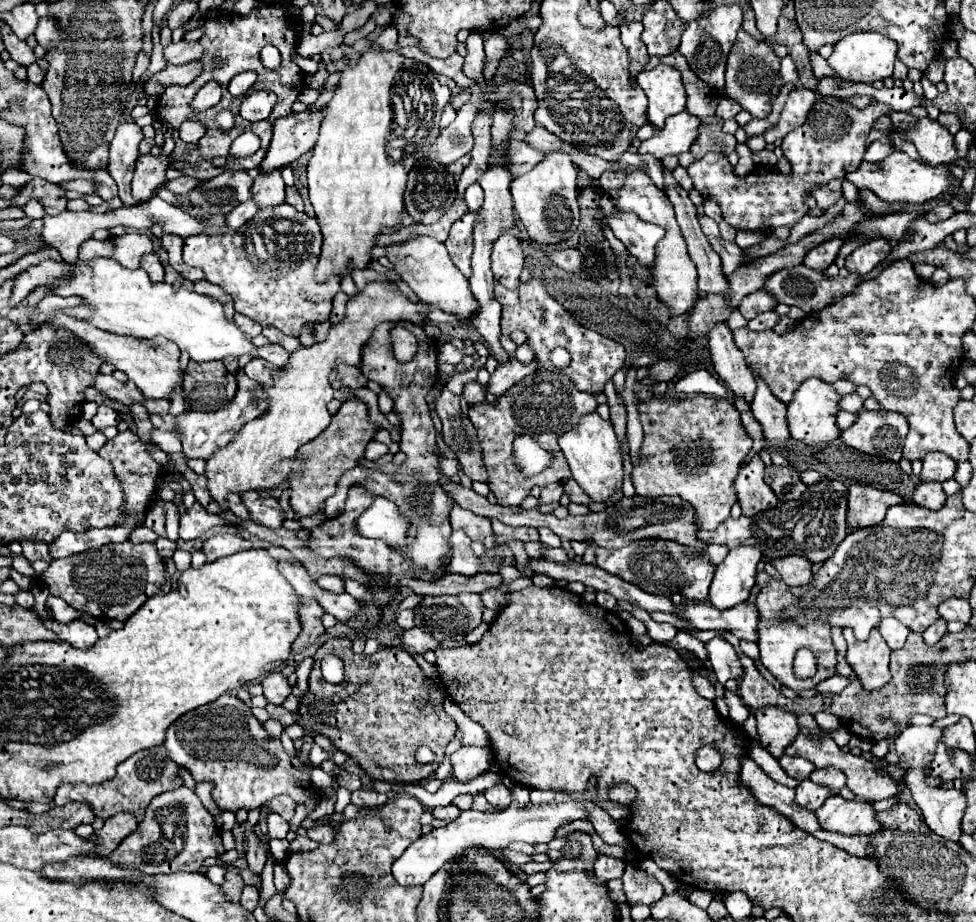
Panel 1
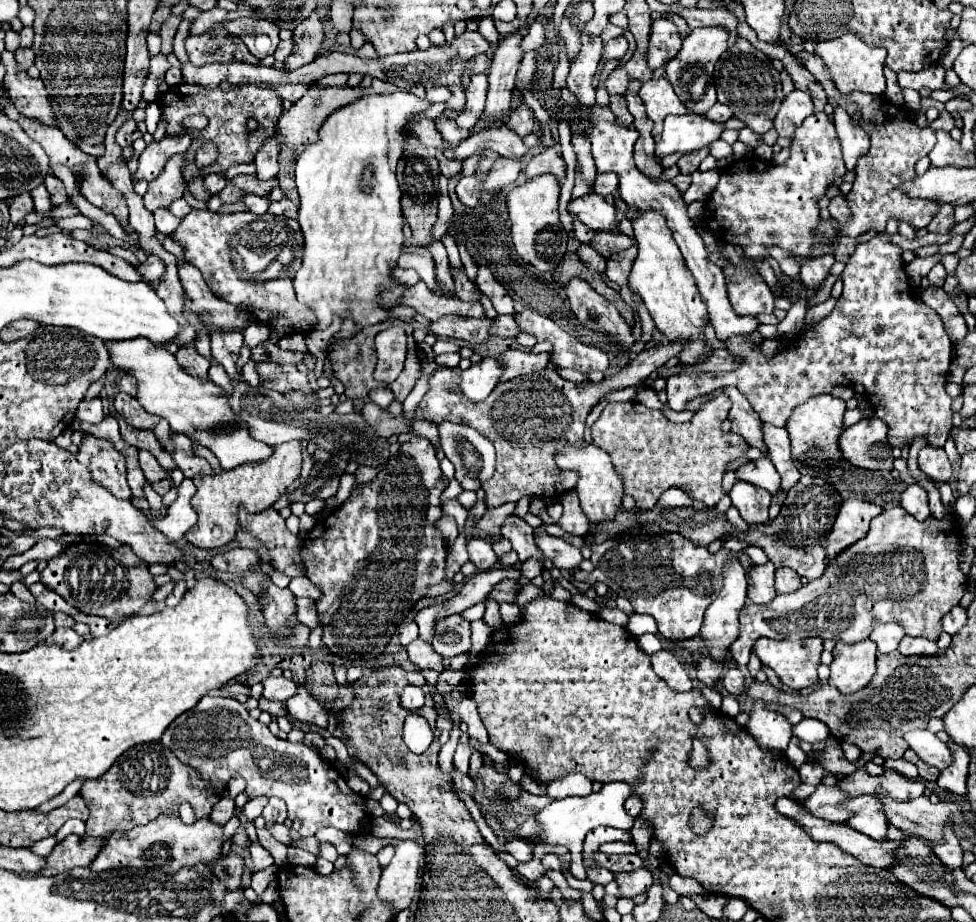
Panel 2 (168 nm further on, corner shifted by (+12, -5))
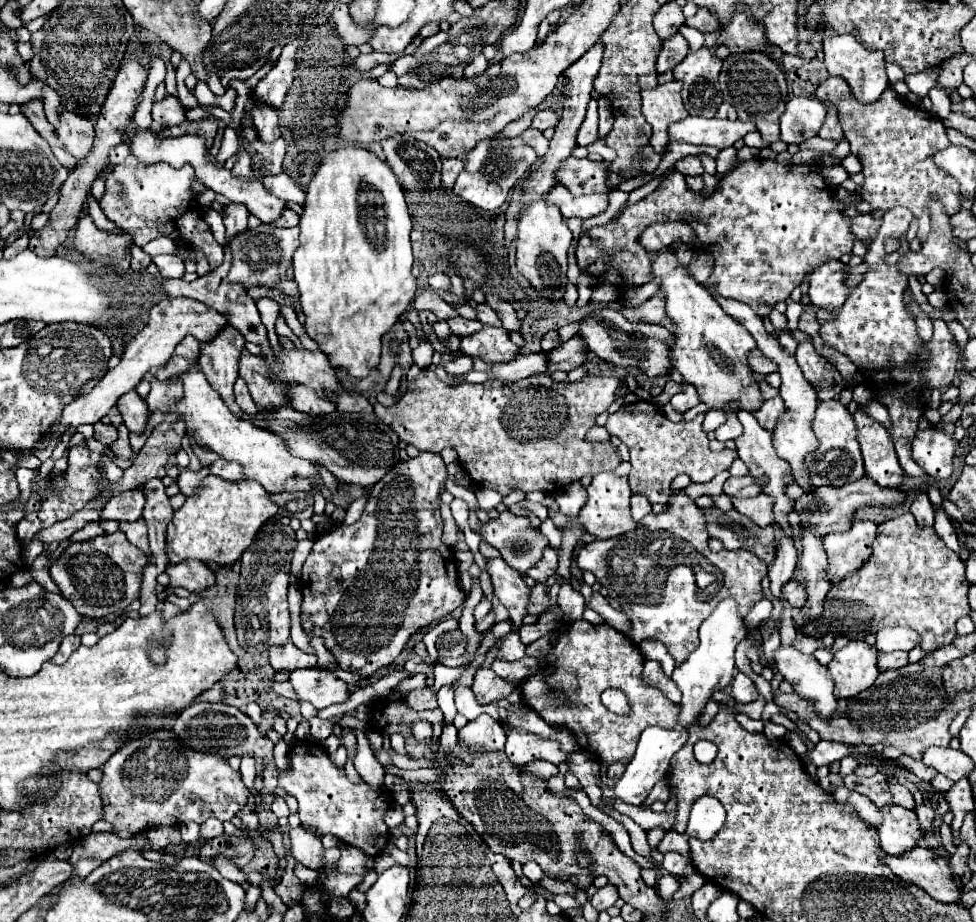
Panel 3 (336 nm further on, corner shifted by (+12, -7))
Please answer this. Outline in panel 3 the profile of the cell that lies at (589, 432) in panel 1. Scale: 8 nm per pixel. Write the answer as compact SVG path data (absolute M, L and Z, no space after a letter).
M609 471L593 475L591 485L587 487L587 503L579 511L579 521L583 523L585 531L595 535L597 539L611 539L615 535L633 531L637 523L631 519L629 497L631 497L631 489L625 477L617 477L615 473L609 473Z

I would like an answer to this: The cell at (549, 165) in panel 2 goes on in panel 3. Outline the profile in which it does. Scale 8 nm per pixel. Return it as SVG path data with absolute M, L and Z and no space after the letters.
M569 157L561 161L555 171L555 181L563 183L573 195L589 195L589 193L609 193L611 187L605 185L609 175L609 163L595 163L591 159Z

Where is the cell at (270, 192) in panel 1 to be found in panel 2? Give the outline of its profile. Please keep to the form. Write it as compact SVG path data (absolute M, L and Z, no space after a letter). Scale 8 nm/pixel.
M271 137L267 139L261 149L255 155L255 165L257 165L257 177L261 181L267 181L267 177L275 177L277 175L277 157L279 157L279 145L277 141Z

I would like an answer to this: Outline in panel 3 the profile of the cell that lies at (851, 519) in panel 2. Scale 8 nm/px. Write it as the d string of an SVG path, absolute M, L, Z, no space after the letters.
M853 515L849 531L829 533L823 539L823 547L829 557L827 579L831 583L839 583L847 573L857 571L867 561L871 555L871 543L875 541L875 529L875 521Z

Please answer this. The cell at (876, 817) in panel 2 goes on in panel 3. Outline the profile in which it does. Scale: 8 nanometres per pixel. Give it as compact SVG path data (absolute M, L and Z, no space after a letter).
M885 805L879 811L883 815L883 823L877 827L877 837L885 853L901 855L907 849L917 847L917 839L921 839L921 827L915 811L899 805Z

